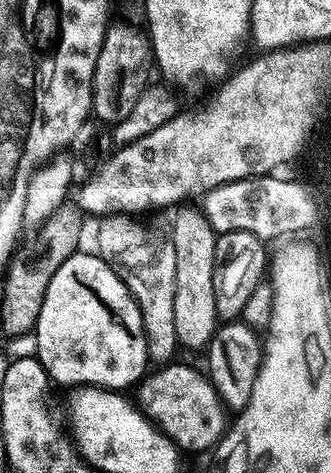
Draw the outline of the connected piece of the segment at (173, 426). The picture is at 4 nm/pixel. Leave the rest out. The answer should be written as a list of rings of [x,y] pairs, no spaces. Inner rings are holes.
[[[169,363],[159,368],[152,378],[149,376],[139,386],[139,408],[144,416],[185,454],[215,450],[230,424],[226,406],[201,370],[199,373],[188,365],[176,364]]]

